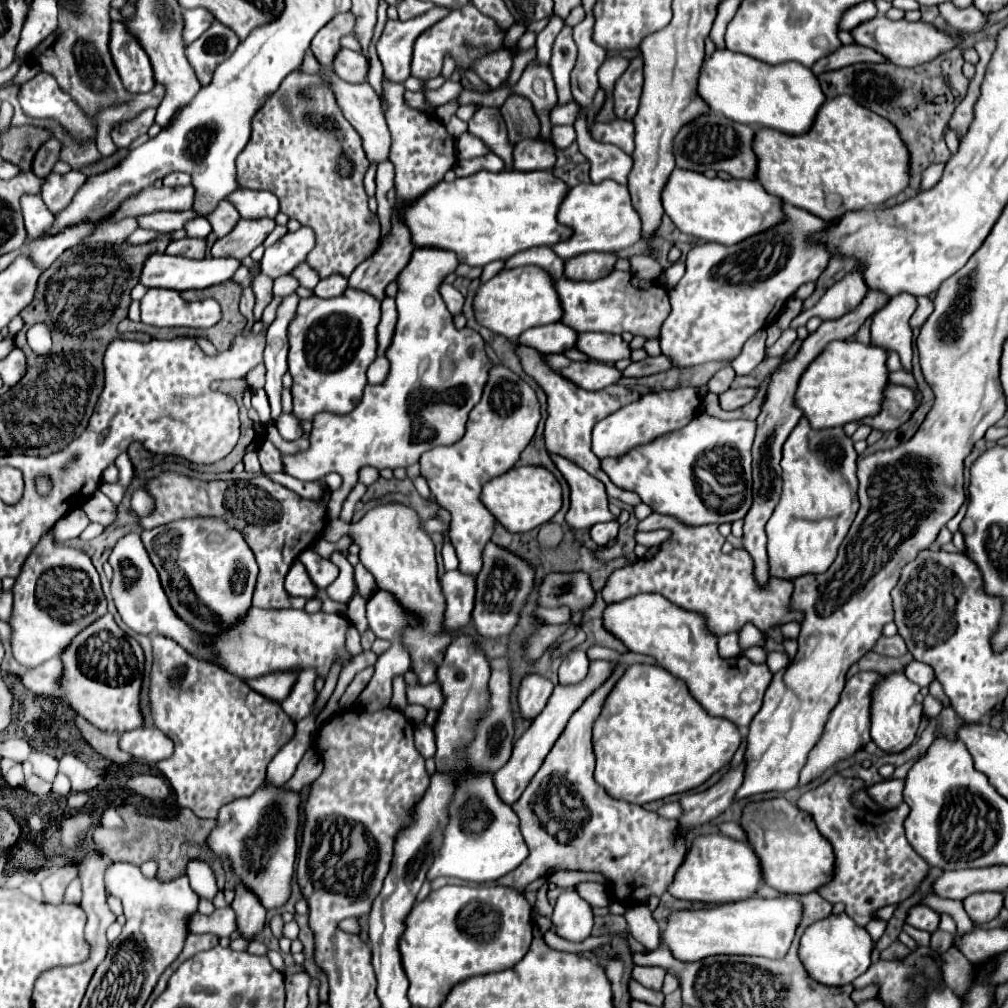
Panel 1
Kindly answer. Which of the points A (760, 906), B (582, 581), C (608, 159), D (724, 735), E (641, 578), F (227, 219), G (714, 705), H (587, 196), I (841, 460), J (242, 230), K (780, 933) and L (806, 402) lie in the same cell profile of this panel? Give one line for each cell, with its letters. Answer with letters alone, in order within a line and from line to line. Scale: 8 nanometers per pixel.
A K
B
C
D
E
F
G
H
I
J
L

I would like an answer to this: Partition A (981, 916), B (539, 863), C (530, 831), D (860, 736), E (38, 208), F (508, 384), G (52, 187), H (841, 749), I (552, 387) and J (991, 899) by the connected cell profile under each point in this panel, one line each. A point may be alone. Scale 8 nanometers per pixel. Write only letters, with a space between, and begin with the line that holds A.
A J
B C
D H
E
F
G
I

